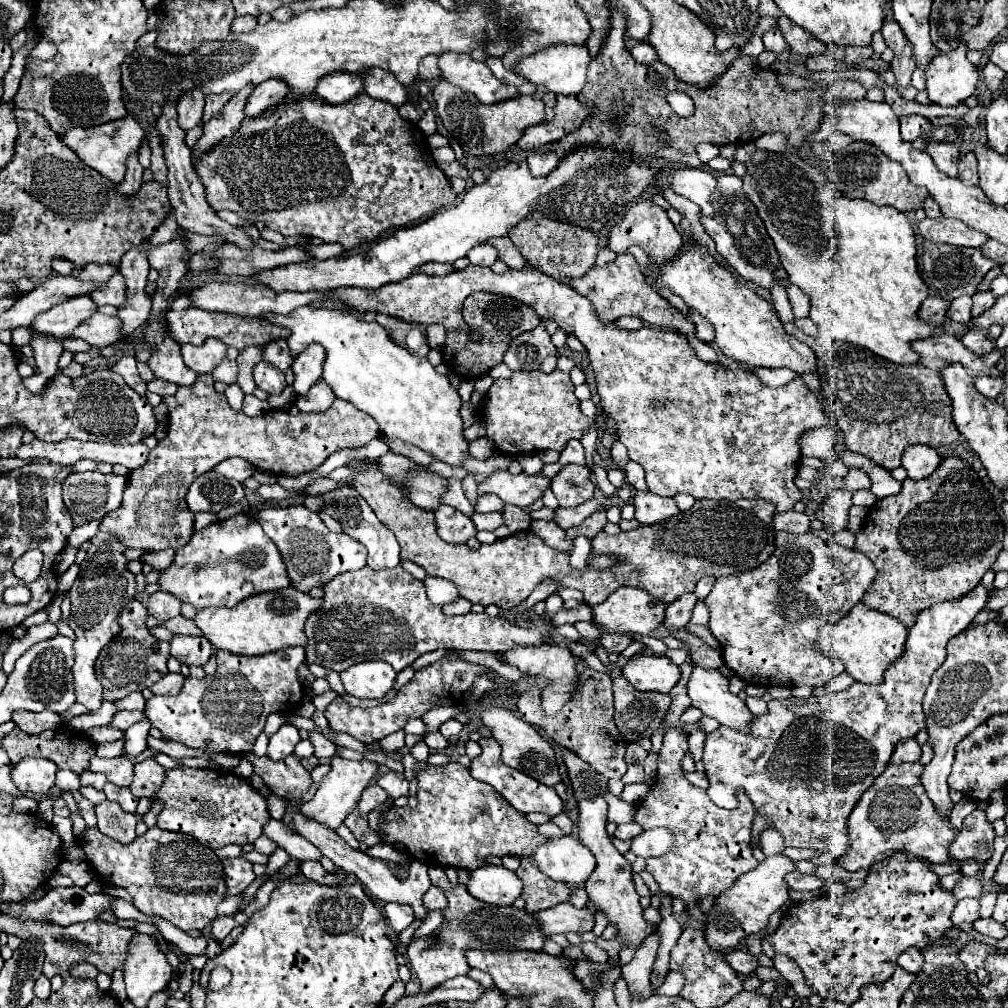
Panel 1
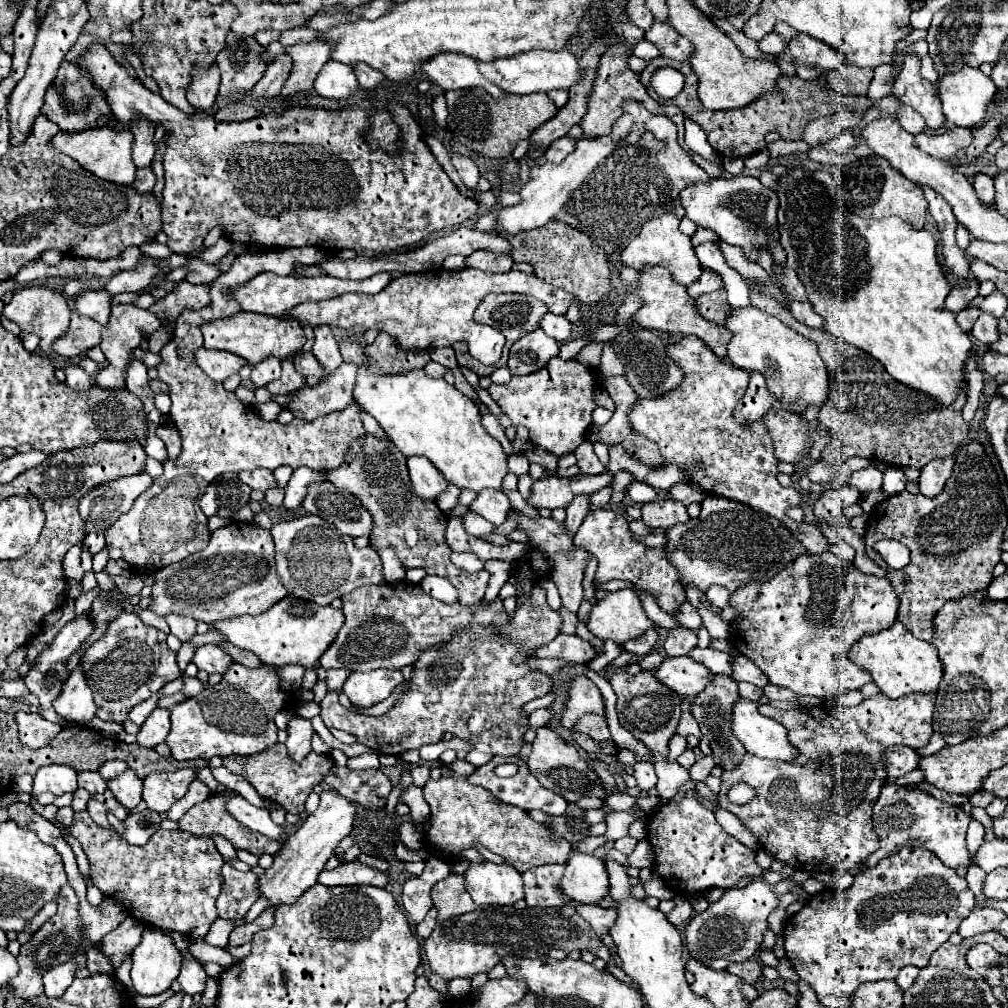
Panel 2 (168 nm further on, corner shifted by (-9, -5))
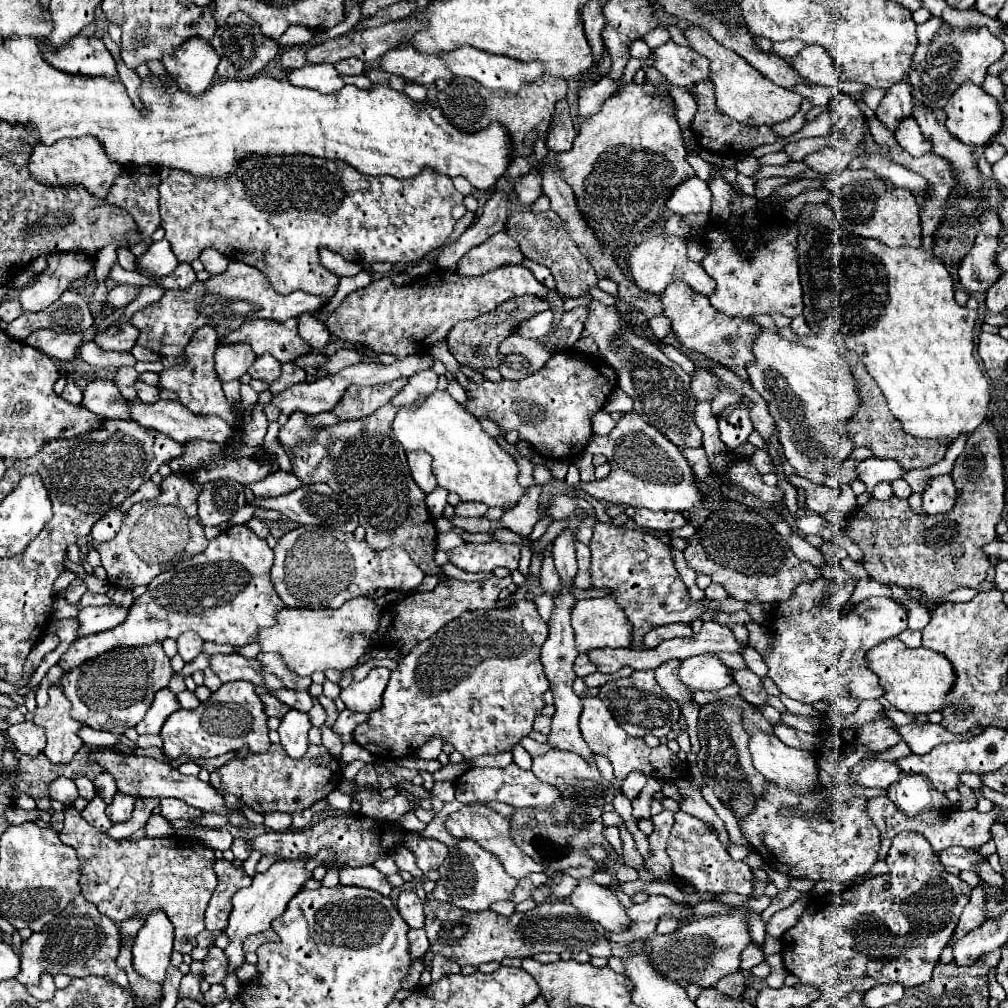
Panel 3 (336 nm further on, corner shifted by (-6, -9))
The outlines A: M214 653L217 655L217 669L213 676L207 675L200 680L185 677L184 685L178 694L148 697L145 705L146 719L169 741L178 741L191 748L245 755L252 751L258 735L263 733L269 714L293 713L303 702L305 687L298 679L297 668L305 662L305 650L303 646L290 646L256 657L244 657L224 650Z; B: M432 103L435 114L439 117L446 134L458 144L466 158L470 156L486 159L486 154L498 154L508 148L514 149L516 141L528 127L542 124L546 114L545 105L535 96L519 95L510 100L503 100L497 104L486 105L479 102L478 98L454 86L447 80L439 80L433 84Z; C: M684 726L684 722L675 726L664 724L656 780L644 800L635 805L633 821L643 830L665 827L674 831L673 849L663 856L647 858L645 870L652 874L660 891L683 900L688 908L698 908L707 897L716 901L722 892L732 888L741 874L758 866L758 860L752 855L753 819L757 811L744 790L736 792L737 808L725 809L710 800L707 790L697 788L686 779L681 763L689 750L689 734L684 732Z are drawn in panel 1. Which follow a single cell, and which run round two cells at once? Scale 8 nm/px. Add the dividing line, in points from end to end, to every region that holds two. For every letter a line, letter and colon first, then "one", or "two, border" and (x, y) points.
A: one
B: one
C: one

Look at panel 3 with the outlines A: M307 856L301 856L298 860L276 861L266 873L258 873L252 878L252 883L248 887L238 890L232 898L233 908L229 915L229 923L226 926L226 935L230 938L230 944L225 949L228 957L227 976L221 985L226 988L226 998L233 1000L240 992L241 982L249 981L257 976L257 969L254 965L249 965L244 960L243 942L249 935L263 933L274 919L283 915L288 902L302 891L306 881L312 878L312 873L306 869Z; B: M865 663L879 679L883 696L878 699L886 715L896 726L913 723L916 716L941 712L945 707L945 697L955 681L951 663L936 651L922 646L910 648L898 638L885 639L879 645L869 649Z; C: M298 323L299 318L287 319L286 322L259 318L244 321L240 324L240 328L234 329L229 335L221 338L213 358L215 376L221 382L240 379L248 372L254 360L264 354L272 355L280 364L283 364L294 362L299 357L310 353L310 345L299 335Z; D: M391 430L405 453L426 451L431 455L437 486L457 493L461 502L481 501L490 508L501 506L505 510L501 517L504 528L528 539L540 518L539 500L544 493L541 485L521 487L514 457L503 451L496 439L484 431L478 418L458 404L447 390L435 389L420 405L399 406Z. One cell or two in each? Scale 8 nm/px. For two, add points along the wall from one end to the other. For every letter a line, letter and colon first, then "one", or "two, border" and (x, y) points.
A: two, border (245, 962), (242, 962), (234, 970), (235, 975), (241, 981)
B: two, border (882, 696), (898, 710), (910, 712), (915, 716)
C: two, border (220, 343), (226, 345), (246, 343), (257, 356)
D: two, border (525, 488), (517, 503), (505, 510)

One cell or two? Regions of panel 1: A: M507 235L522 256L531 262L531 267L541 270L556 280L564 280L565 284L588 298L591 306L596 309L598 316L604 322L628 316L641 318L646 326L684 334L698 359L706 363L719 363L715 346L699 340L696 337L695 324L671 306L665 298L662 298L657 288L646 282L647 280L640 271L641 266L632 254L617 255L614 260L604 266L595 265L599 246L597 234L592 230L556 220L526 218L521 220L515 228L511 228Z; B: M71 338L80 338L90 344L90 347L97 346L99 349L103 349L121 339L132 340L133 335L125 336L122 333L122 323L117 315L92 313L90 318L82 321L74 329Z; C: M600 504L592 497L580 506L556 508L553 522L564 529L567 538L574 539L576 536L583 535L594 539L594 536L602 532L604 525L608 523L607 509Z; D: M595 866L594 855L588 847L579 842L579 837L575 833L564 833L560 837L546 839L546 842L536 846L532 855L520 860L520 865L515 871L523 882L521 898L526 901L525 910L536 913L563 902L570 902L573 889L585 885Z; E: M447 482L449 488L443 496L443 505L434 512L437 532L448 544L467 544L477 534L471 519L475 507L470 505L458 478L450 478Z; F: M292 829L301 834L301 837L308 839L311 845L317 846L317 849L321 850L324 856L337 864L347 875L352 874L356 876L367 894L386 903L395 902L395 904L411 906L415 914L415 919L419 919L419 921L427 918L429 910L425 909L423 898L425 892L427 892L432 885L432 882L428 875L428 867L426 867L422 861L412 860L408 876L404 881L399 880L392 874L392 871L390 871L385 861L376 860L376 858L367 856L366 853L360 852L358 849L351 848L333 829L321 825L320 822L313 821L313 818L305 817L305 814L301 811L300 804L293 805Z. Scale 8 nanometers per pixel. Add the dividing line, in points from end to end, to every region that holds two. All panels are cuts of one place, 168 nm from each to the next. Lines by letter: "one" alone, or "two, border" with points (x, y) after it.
A: two, border (594, 265), (581, 275), (568, 277), (564, 280)
B: one
C: two, border (600, 506), (577, 525), (564, 529)
D: two, border (530, 856), (543, 873), (552, 879), (564, 881), (573, 888)
E: two, border (443, 505), (452, 505), (470, 517)
F: one

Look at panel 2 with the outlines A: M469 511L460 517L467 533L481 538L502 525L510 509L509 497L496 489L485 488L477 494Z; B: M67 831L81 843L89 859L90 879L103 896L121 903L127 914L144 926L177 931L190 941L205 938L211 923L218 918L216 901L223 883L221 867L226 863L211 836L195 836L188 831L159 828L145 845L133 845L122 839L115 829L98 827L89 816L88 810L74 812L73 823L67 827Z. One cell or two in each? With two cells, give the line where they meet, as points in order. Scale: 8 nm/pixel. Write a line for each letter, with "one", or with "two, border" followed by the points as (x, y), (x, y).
A: two, border (469, 511), (472, 510), (480, 514), (495, 526)
B: one

